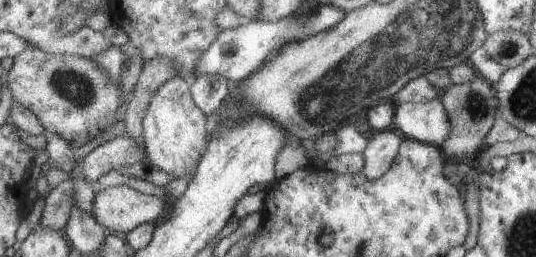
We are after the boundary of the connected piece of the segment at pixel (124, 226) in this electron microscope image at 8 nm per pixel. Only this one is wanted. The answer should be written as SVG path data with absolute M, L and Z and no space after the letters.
M112 186L94 194L92 216L108 232L124 236L141 223L155 222L165 212L166 203L167 199L142 194L126 186Z

